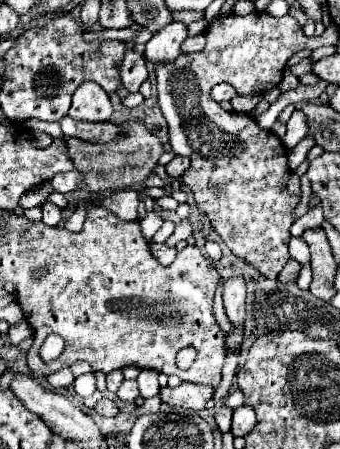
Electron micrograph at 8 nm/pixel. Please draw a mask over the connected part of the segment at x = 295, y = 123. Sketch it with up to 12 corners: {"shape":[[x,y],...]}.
{"shape":[[296,108],[282,142],[292,150],[308,134],[308,120]]}

